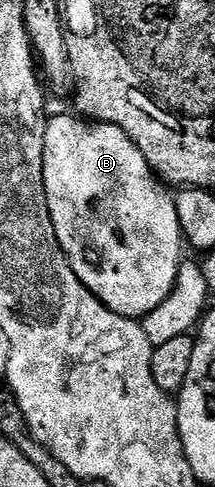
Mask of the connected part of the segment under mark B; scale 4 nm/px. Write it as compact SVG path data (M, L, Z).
M57 116L54 120L52 117L45 125L43 178L59 246L69 255L79 282L91 294L98 296L115 314L144 318L171 294L177 271L181 269L183 237L174 193L158 179L147 158L143 158L123 130L113 124L86 122L73 116Z

